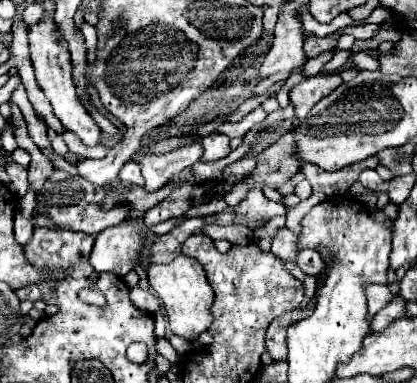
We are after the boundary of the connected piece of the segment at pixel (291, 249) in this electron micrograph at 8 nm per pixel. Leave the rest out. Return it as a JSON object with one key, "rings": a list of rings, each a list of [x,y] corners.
{"rings":[[[286,226],[280,228],[276,232],[276,236],[272,238],[272,254],[276,254],[278,258],[290,258],[294,260],[298,250],[296,250],[296,234],[292,234],[292,230],[288,230]]]}

